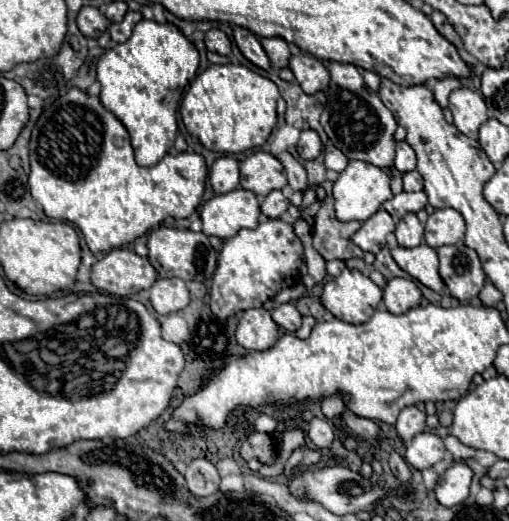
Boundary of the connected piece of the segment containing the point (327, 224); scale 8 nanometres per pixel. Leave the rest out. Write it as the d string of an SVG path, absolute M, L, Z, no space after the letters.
M327 196L321 200L321 208L313 224L313 246L325 260L363 258L363 250L351 242L351 236L359 228L361 222L339 222L335 218L333 198Z

